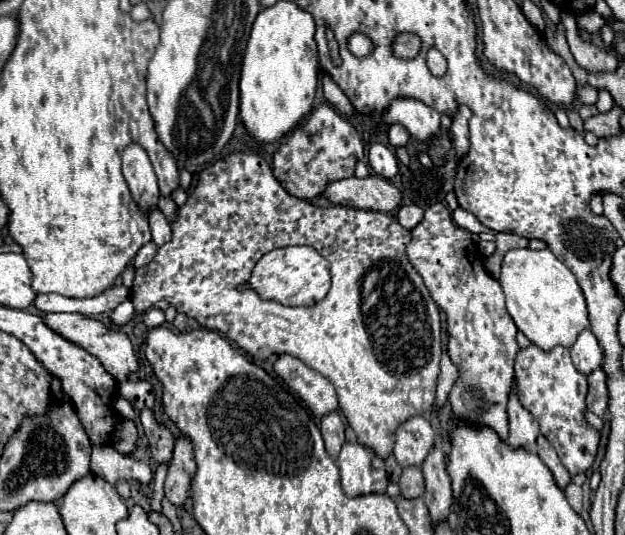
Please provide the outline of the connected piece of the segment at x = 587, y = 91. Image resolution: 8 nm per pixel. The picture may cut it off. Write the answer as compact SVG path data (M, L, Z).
M578 87L578 99L584 103L584 105L594 105L598 101L598 91L594 87Z

